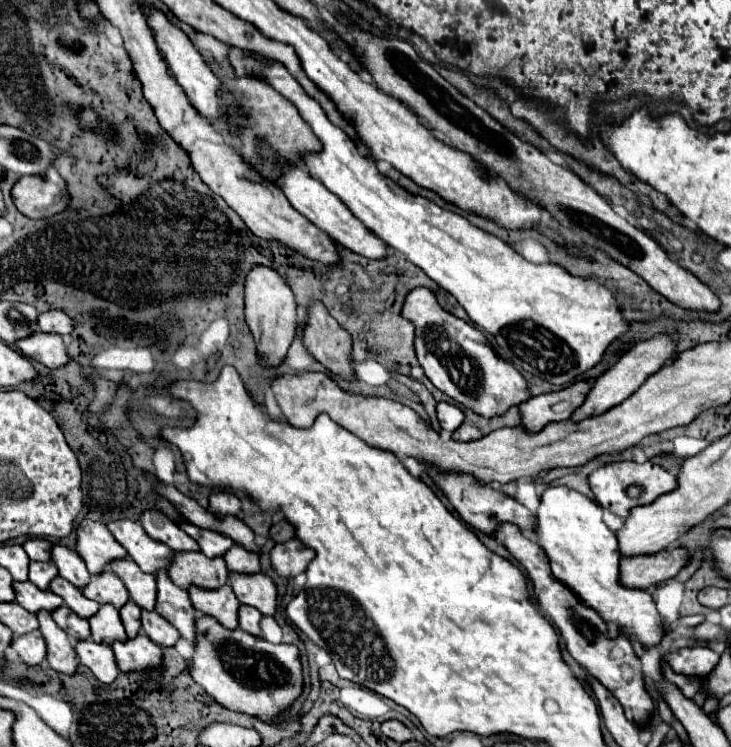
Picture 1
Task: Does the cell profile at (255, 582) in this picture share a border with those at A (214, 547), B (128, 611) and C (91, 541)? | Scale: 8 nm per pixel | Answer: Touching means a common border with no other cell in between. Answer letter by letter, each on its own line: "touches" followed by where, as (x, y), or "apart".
A: apart
B: apart
C: apart

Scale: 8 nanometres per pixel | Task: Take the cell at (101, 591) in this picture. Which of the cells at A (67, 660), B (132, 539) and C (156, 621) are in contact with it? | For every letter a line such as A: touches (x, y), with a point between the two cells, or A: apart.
A: apart
B: apart
C: apart

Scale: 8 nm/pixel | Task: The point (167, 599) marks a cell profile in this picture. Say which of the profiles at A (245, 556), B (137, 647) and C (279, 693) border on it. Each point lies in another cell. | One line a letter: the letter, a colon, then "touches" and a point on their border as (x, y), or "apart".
A: apart
B: apart
C: touches (195, 628)

